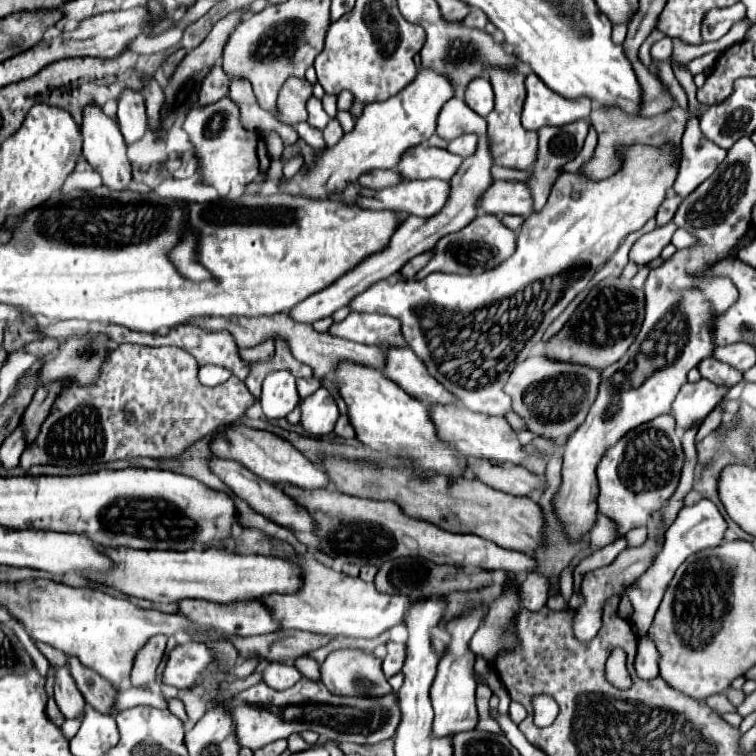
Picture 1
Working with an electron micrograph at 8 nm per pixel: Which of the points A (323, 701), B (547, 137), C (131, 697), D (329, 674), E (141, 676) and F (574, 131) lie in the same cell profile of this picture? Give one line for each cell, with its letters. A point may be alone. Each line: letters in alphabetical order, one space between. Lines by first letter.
A
B F
C
D
E

